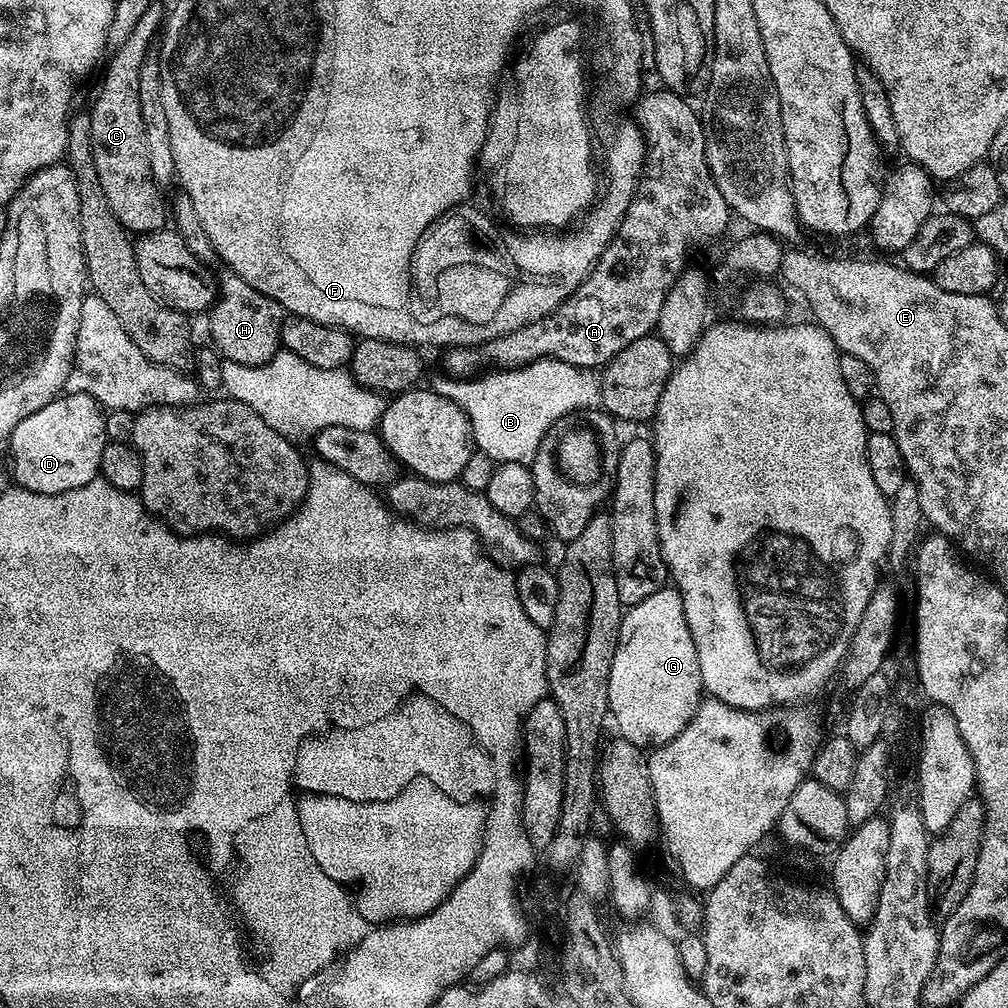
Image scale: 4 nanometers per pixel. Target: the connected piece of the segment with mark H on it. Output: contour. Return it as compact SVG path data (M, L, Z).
M224 274L224 277L219 277L218 295L208 318L212 340L224 360L233 360L239 364L264 364L281 347L280 328L286 319L284 309L276 300L254 290L240 276Z

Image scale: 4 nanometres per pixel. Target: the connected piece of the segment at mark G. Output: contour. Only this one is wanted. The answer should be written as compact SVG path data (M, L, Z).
M665 586L650 594L650 598L631 605L620 622L620 637L608 679L608 706L611 719L616 719L616 728L620 731L617 733L641 750L655 750L687 726L696 713L703 692L698 650L686 622L680 593L675 587Z

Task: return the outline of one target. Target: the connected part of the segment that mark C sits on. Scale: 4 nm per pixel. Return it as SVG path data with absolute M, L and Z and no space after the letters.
M147 26L139 27L134 30L134 34L130 34L130 38L126 38L126 42L122 42L122 46L118 46L111 53L110 59L107 61L108 69L104 72L104 81L100 84L100 93L96 96L96 101L90 107L90 115L92 118L92 145L94 146L94 166L98 170L98 182L101 183L102 193L104 193L106 202L109 203L110 210L113 212L114 218L119 222L121 227L129 233L147 234L149 232L159 232L165 227L164 224L164 204L166 208L166 200L160 197L162 188L156 184L154 178L150 174L150 154L146 150L146 130L142 130L142 106L138 106L138 70L142 70L142 62L150 55L148 43L152 40L152 32Z

